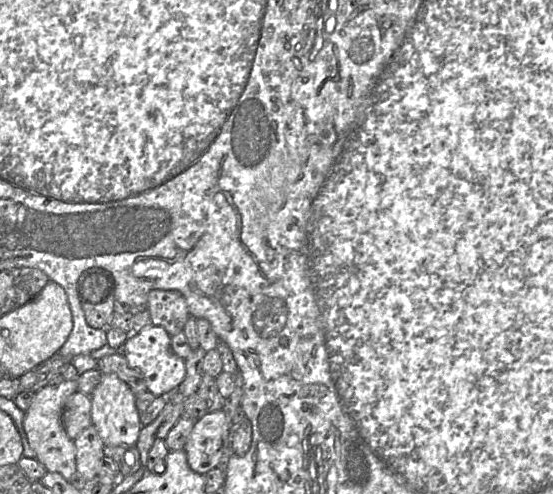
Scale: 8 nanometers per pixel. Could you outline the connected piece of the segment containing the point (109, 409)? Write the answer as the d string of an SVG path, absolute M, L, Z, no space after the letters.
M104 374L91 394L91 425L95 427L105 447L134 446L142 424L136 407L136 395L131 388L115 374Z

